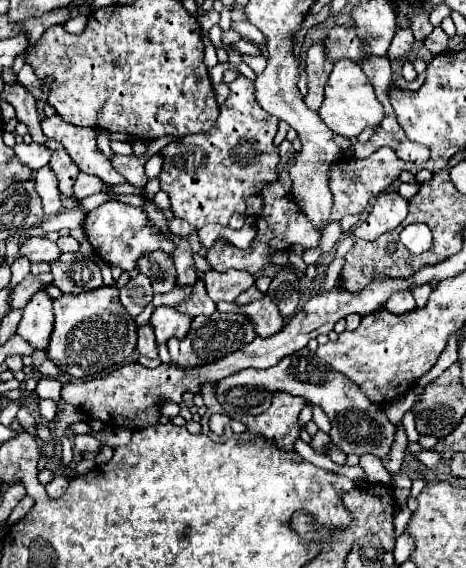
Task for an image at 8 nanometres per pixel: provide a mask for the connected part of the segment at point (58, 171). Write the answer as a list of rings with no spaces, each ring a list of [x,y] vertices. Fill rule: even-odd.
[[[50,150],[50,170],[56,174],[58,178],[58,190],[62,196],[68,196],[68,198],[74,198],[74,182],[76,182],[76,176],[78,176],[78,166],[70,160],[70,156],[64,152],[64,150]]]

